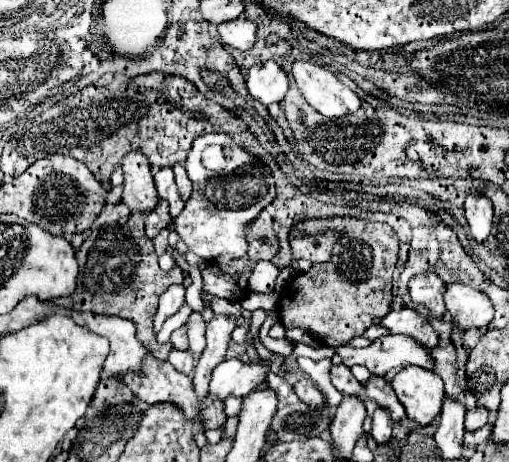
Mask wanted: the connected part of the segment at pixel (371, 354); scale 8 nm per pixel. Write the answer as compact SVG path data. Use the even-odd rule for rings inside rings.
M382 336L374 340L366 348L350 348L340 346L336 348L342 362L346 366L366 366L370 374L384 376L392 368L404 368L404 366L422 366L426 370L432 370L434 362L430 360L430 350L418 346L410 336Z

